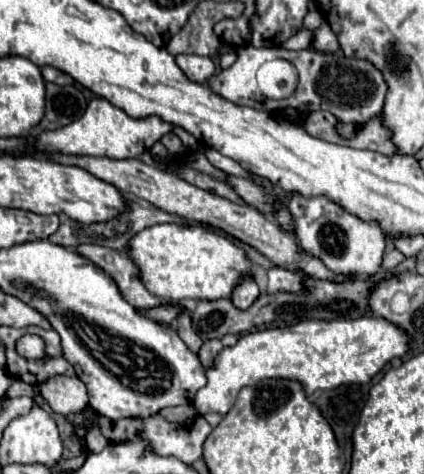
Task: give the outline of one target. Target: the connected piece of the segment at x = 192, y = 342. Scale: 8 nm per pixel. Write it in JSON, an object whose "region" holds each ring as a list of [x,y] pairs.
{"region":[[[185,309],[179,317],[177,317],[177,333],[179,333],[179,337],[185,341],[185,345],[193,351],[193,353],[197,353],[199,351],[199,347],[201,347],[201,339],[197,337],[197,333],[191,329],[191,309]]]}

